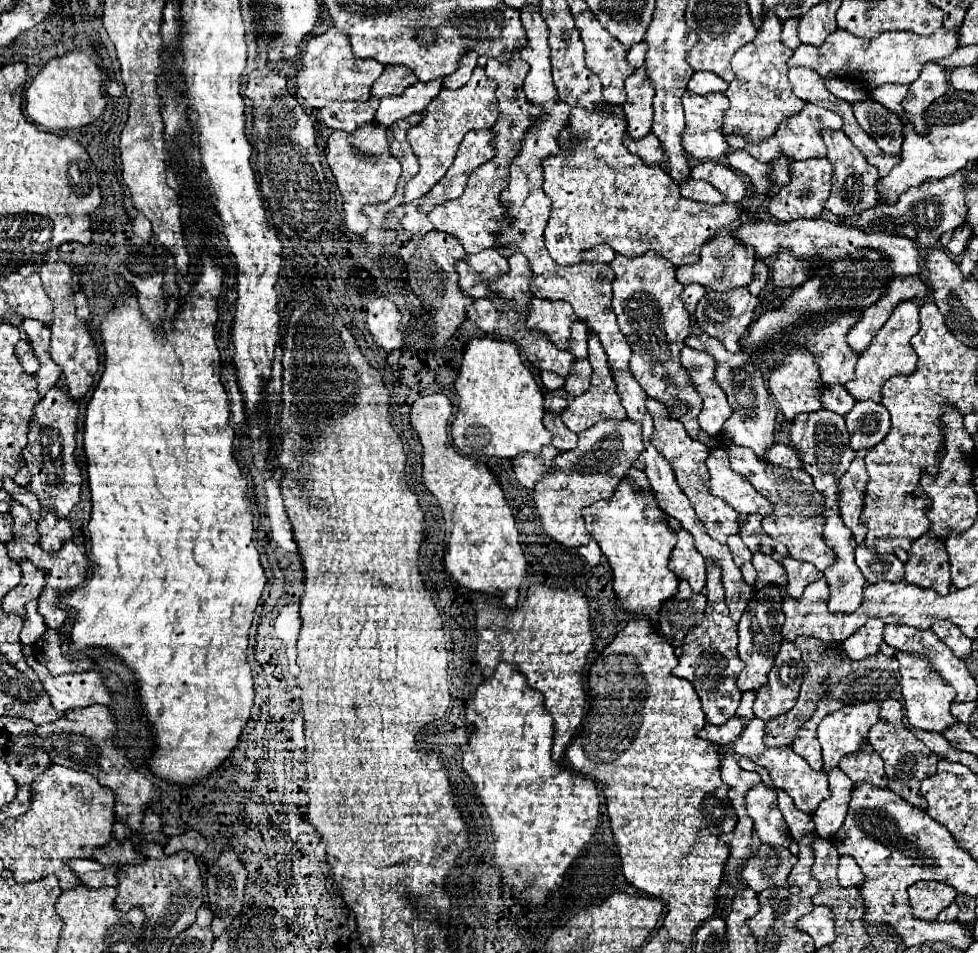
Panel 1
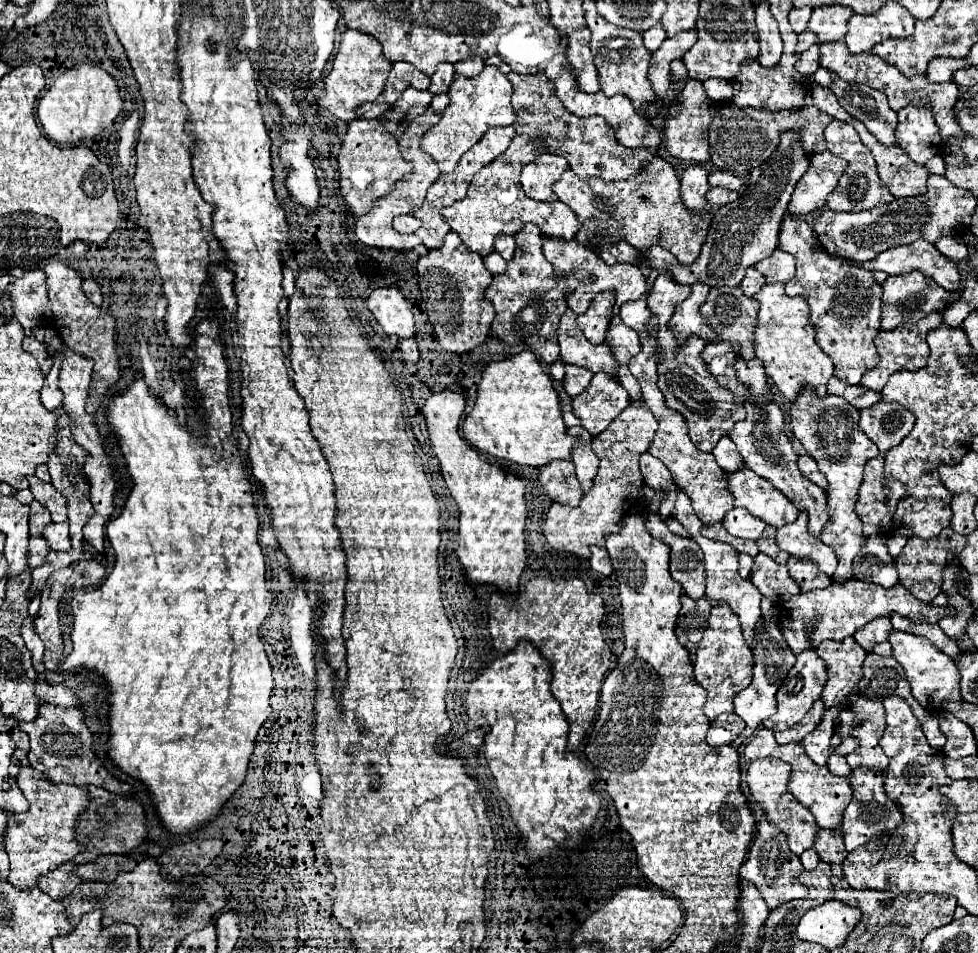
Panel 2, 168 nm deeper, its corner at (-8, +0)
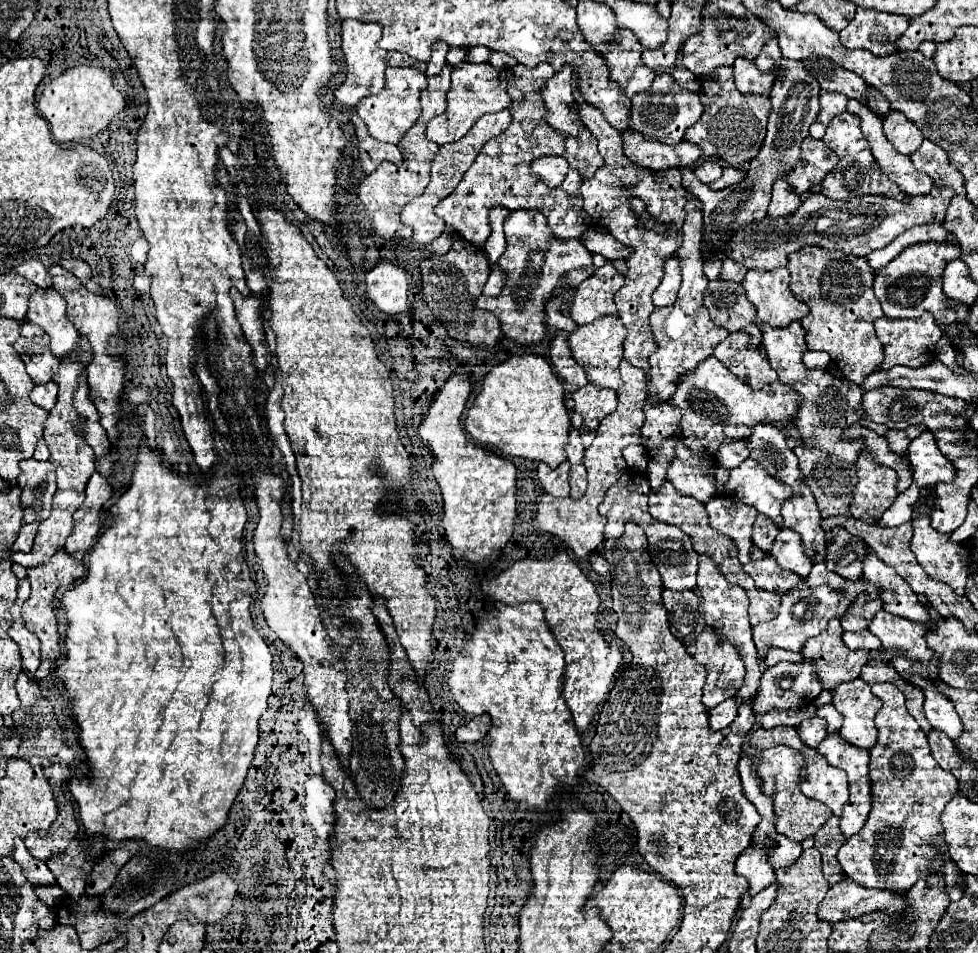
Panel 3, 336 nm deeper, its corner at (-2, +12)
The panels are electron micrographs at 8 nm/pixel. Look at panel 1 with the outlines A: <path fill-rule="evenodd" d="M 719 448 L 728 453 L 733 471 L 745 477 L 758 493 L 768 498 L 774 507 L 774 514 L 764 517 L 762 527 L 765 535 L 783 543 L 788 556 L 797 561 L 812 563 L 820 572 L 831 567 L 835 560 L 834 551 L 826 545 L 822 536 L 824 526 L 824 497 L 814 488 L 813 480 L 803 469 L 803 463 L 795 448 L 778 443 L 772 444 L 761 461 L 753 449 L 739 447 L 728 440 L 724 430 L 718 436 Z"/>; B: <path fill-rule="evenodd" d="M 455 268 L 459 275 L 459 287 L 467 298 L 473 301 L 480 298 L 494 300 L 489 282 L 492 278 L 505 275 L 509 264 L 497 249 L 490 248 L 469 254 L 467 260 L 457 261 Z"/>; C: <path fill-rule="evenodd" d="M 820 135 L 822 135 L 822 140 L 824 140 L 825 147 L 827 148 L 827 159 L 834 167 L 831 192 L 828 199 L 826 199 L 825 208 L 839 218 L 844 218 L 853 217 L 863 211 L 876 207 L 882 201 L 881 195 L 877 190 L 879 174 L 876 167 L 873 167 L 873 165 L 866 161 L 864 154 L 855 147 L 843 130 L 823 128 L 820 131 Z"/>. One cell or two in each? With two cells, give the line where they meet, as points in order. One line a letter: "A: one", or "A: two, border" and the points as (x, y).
A: two, border (766, 461), (787, 468), (802, 469)
B: one
C: one

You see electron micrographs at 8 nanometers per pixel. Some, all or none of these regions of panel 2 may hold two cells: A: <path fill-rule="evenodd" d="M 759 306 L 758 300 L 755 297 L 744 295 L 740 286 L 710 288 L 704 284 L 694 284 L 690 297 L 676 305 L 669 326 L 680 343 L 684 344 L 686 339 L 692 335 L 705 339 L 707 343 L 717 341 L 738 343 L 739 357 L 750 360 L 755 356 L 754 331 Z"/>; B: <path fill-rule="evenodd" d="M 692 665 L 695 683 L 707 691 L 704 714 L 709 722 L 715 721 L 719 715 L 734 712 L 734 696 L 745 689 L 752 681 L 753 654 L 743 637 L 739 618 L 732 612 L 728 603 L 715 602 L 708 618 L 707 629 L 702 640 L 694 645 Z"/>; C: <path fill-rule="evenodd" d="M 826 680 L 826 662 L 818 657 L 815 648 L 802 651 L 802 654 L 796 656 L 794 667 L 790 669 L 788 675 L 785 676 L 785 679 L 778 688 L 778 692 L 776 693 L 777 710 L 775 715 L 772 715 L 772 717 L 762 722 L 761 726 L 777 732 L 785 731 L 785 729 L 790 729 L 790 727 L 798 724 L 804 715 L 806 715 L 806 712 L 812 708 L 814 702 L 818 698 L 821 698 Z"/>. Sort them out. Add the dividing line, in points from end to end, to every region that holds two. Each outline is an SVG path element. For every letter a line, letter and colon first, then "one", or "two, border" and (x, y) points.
A: two, border (711, 288), (698, 310), (721, 340)
B: one
C: one

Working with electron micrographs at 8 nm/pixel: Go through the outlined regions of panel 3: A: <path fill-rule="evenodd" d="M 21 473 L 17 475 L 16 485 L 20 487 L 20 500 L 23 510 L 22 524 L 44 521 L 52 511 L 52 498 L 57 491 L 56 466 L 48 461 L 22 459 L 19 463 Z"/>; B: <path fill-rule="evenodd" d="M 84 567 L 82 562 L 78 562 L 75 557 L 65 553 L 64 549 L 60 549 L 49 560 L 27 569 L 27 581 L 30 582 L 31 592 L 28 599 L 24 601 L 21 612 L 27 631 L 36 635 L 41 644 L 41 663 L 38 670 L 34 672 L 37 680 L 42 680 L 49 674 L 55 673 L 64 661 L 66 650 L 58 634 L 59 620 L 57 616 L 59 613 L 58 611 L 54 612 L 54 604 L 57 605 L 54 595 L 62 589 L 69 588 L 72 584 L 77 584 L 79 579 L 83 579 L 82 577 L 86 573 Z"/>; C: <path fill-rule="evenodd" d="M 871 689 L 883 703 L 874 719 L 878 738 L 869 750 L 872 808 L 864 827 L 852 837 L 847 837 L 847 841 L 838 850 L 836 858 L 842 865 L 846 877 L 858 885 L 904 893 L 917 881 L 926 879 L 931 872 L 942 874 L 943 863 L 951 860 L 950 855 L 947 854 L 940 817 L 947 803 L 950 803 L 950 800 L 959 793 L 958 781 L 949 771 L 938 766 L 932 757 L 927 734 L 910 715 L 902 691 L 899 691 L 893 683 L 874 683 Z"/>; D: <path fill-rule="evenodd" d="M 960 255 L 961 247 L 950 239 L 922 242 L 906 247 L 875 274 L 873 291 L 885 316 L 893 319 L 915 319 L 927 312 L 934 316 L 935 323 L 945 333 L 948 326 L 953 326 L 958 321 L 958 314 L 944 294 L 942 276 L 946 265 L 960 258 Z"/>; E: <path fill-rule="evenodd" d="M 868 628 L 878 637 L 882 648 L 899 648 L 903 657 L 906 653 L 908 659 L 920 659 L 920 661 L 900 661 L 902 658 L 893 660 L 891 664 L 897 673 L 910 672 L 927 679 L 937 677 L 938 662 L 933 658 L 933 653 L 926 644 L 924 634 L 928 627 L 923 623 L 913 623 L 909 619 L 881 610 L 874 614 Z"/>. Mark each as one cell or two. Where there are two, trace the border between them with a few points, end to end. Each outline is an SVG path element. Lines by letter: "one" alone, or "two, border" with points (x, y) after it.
A: one
B: one
C: one
D: one
E: one

